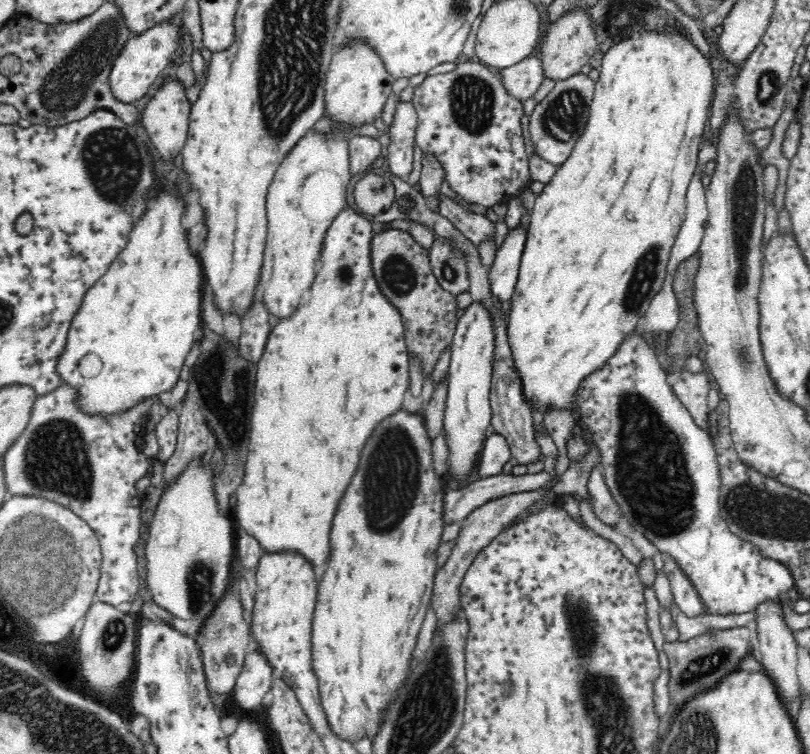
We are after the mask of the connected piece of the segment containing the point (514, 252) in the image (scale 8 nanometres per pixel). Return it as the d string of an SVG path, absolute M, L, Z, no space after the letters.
M526 225L510 228L498 248L492 270L488 272L491 293L500 302L511 300L518 283L518 272L528 239Z

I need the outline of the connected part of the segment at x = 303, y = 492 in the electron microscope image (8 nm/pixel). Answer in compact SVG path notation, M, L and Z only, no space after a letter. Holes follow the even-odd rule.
M349 207L342 209L342 212L338 214L336 219L332 222L332 225L329 226L328 231L326 232L326 236L324 236L324 242L322 242L322 252L320 252L320 258L317 260L317 268L315 272L314 282L312 282L312 286L310 286L310 300L308 302L304 302L304 304L299 304L298 308L294 309L294 314L292 316L287 316L286 318L280 317L279 319L274 321L274 325L272 330L269 332L268 340L266 341L264 347L264 353L260 358L260 361L257 363L257 372L255 378L255 396L254 396L254 410L252 410L252 420L249 422L249 431L250 440L248 447L248 458L246 464L246 476L244 476L244 482L240 484L240 488L236 488L236 500L238 504L235 505L235 515L236 515L236 525L242 528L246 528L246 532L248 534L252 534L252 536L256 536L256 540L260 540L260 544L264 546L265 551L278 551L284 550L286 548L296 548L296 551L300 553L304 553L304 556L308 557L310 561L312 561L312 565L318 566L326 556L328 556L328 532L330 532L330 524L332 524L332 516L334 516L334 512L336 512L336 500L340 500L340 496L342 496L342 492L344 492L344 488L348 486L348 480L352 478L352 472L356 470L356 460L358 460L358 456L360 456L360 448L364 446L364 442L368 440L368 436L372 434L372 428L376 428L376 424L384 418L384 416L388 416L388 412L397 411L402 404L404 398L404 392L408 389L409 386L409 350L407 349L407 344L405 343L405 334L404 334L404 321L402 320L402 315L396 305L392 305L392 301L388 300L388 297L381 292L379 288L379 281L376 280L374 276L374 270L372 270L372 242L375 238L373 223L362 217L362 215L355 211L354 209L350 209ZM360 300L360 308L352 308L356 302Z

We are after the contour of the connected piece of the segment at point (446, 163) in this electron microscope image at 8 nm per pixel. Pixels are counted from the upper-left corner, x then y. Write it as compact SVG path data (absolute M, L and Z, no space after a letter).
M462 62L457 64L450 72L440 73L437 75L428 74L416 88L414 88L414 96L411 99L411 103L417 112L418 126L416 128L416 142L424 153L432 153L438 157L440 163L444 167L446 173L446 190L450 193L460 195L462 199L468 201L468 203L479 204L484 207L492 207L502 200L510 200L513 197L519 197L524 190L530 188L533 178L529 169L528 154L524 149L524 138L522 137L522 116L524 116L524 108L522 108L522 99L518 99L516 95L512 95L504 83L500 80L499 72L492 72L490 66L480 62Z

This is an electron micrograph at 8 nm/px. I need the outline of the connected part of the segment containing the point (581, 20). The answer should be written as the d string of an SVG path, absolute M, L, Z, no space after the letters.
M576 5L561 15L556 22L550 23L550 28L548 28L542 46L539 48L544 76L554 82L580 73L580 68L588 64L588 60L594 56L596 48L598 49L598 38L596 38L590 6Z

